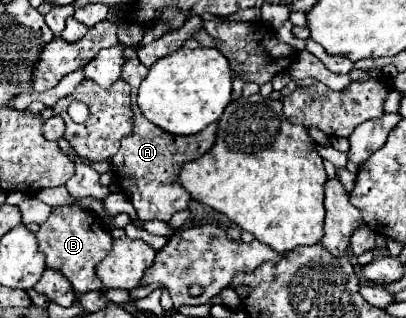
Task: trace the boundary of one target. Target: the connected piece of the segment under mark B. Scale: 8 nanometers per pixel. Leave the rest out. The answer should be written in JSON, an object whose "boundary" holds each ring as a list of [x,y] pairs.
{"boundary":[[[54,207],[46,223],[40,225],[36,239],[38,251],[46,255],[46,267],[60,271],[72,283],[74,291],[86,293],[102,289],[102,283],[96,275],[96,265],[110,253],[114,239],[96,213],[80,207]]]}

